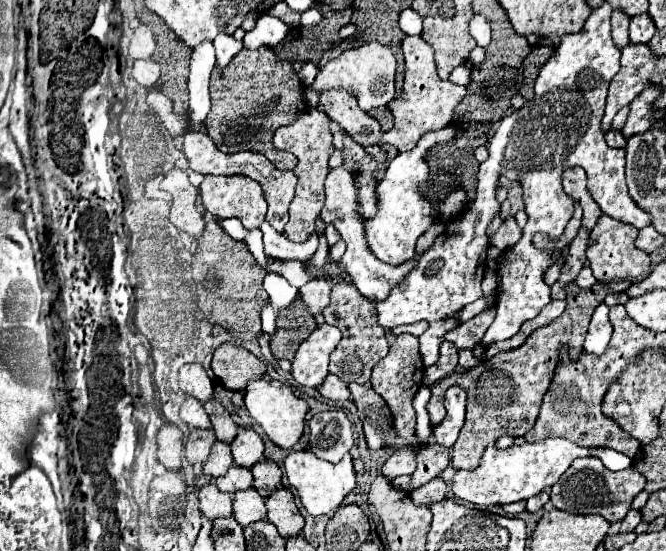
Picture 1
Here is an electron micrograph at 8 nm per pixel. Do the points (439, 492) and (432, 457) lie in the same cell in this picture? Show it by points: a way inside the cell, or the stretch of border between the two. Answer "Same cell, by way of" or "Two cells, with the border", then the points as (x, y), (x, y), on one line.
Two cells, with the border (410, 493), (413, 492), (413, 490), (423, 487), (425, 484), (427, 484), (427, 482), (430, 482), (431, 480), (434, 480), (435, 478), (439, 477)

